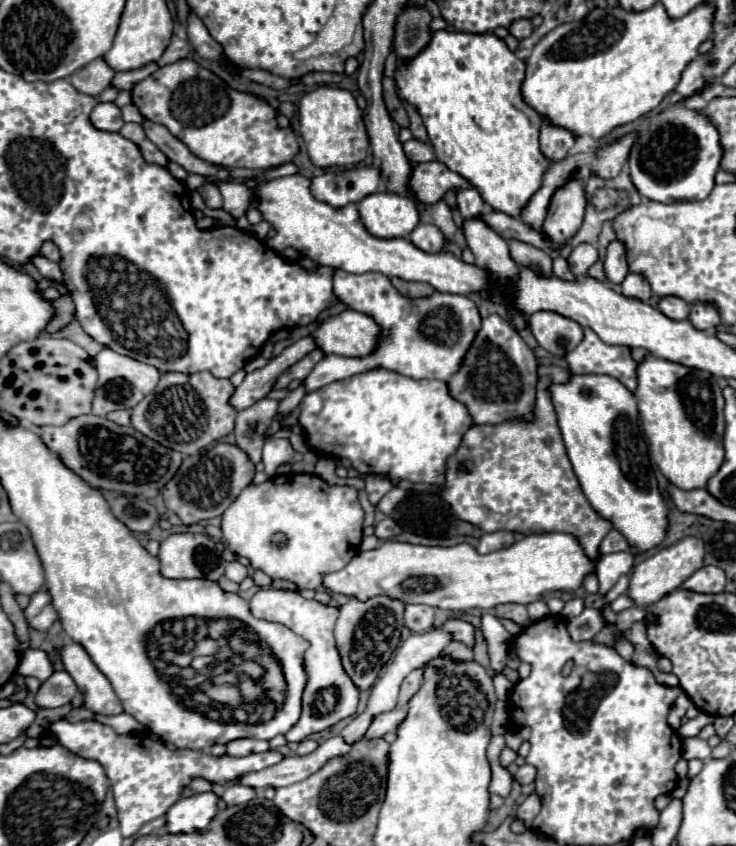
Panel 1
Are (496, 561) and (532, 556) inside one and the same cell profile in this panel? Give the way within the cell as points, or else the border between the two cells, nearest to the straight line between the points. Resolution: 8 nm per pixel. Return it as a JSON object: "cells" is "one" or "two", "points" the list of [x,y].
{"cells":"one","points":[[513,564]]}

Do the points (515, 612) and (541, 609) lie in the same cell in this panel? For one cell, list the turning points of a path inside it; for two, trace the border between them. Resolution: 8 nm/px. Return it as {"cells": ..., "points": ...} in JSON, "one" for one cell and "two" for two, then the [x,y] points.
{"cells":"two","points":[[526,605],[528,615],[530,616],[530,619],[532,621]]}

